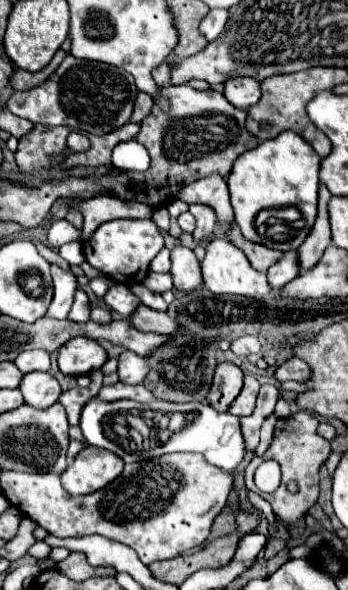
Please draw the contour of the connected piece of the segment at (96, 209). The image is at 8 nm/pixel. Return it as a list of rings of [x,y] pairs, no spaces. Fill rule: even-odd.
[[[94,196],[90,200],[72,202],[68,204],[68,210],[78,210],[84,216],[82,240],[88,240],[102,222],[114,218],[150,218],[154,212],[150,206],[142,202],[128,202],[116,196]]]

